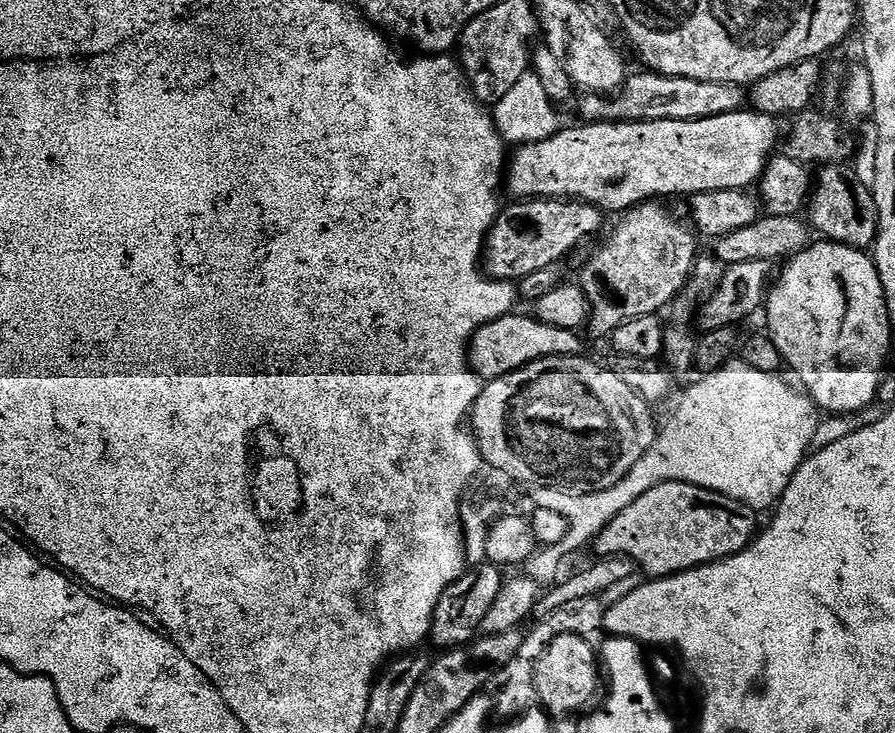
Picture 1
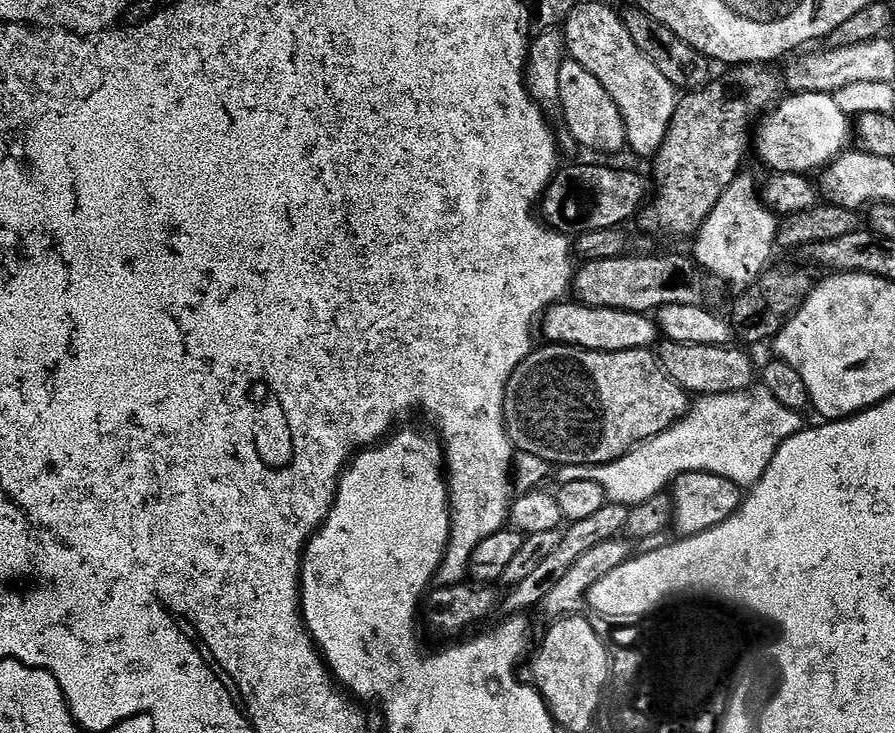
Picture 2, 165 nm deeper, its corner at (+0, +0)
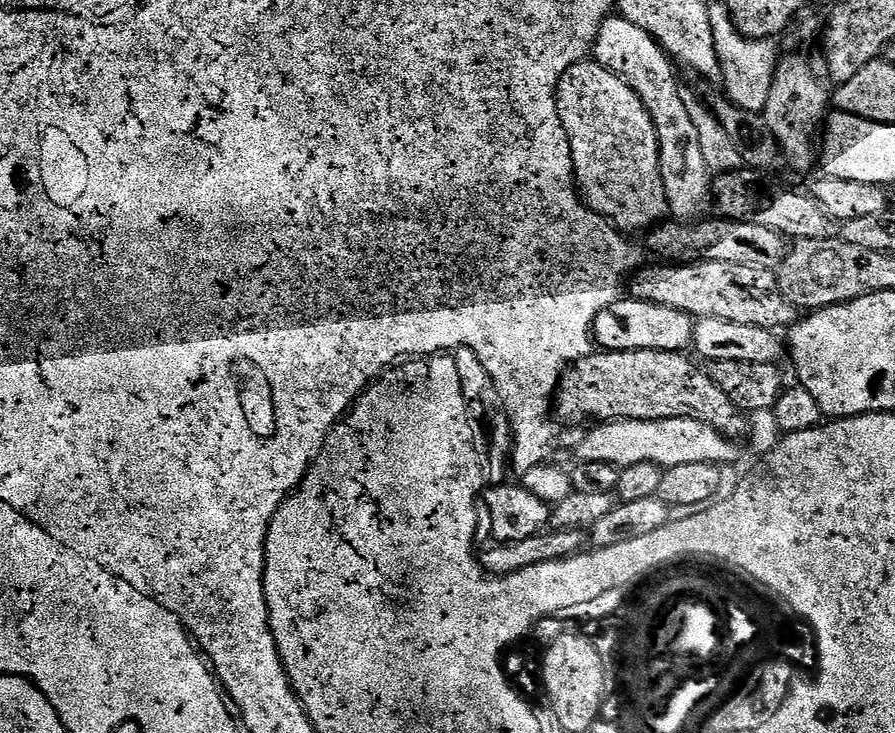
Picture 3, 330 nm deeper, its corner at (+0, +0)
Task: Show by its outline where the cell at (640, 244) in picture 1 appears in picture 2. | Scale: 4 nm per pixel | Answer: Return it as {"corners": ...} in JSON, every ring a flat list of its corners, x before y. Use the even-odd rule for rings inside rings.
{"corners":[[741,64,733,67,724,76,721,84,713,88,693,91,677,103,662,146,654,153,652,180,656,183,656,197,649,199,639,213,640,228,644,232,677,232,680,236,695,237,726,188,742,171,740,163,750,152,750,133,754,128,752,116,760,118,777,103,782,84,773,69,759,64]]}

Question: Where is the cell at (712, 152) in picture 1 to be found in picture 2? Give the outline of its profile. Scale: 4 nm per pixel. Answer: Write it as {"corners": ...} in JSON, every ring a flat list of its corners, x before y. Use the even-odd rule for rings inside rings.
{"corners":[[798,92,787,98,789,100,781,99,759,121,754,132,754,152,757,152,761,162,766,167,773,168,771,171,776,174,781,172,808,174,811,173,811,168,816,168,815,170,827,168,849,147,850,117,839,109,833,95]]}

